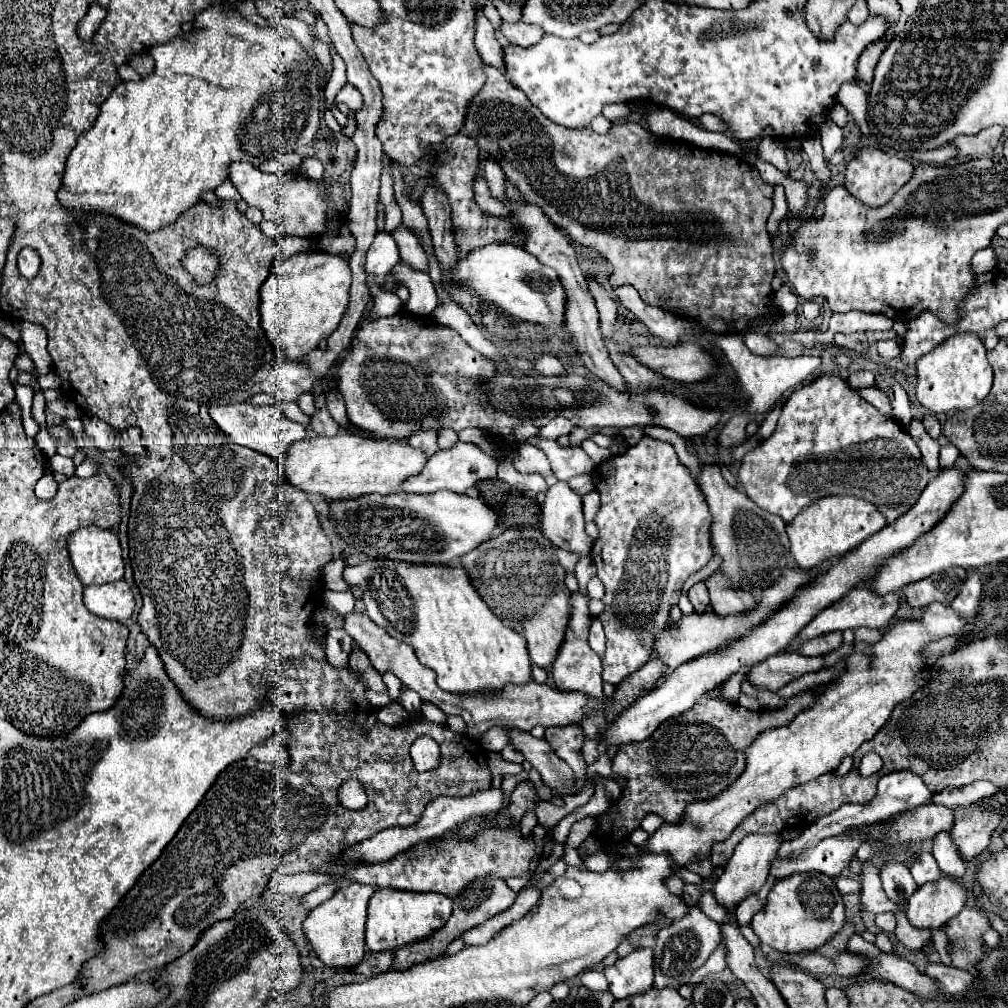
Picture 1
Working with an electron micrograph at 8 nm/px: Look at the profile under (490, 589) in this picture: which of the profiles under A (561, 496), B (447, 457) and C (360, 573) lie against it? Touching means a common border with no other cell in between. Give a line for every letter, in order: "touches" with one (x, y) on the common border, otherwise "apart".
A: touches (542, 530)
B: touches (485, 480)
C: touches (495, 613)

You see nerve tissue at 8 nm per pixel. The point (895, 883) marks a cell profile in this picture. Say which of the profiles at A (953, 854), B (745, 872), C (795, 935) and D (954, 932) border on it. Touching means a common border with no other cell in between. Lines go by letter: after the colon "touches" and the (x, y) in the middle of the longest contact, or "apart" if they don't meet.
A: apart
B: apart
C: apart
D: apart

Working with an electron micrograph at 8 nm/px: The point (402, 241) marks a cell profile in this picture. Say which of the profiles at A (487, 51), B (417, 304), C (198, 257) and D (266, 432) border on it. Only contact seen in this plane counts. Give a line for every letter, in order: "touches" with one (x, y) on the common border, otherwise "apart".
A: apart
B: touches (412, 267)
C: apart
D: apart

